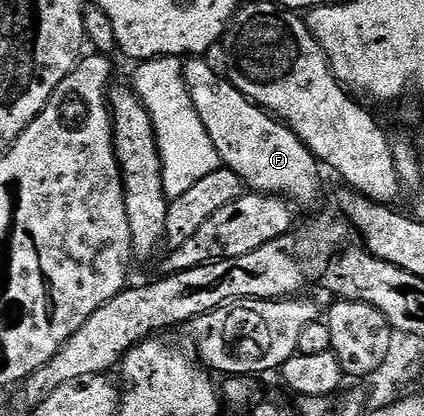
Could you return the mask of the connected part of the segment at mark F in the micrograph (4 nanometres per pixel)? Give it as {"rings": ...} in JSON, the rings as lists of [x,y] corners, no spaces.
{"rings":[[[200,55],[189,56],[184,61],[184,78],[190,91],[190,99],[194,99],[194,111],[198,111],[198,119],[202,119],[202,127],[206,127],[206,135],[210,135],[223,168],[244,178],[245,186],[249,190],[279,195],[291,199],[297,206],[314,204],[320,197],[321,162],[301,143],[299,135],[293,129],[273,117],[268,110],[255,105],[251,97],[242,95],[242,91],[238,91],[238,87],[234,87],[221,70],[219,73],[210,62],[204,60],[208,59]]]}

